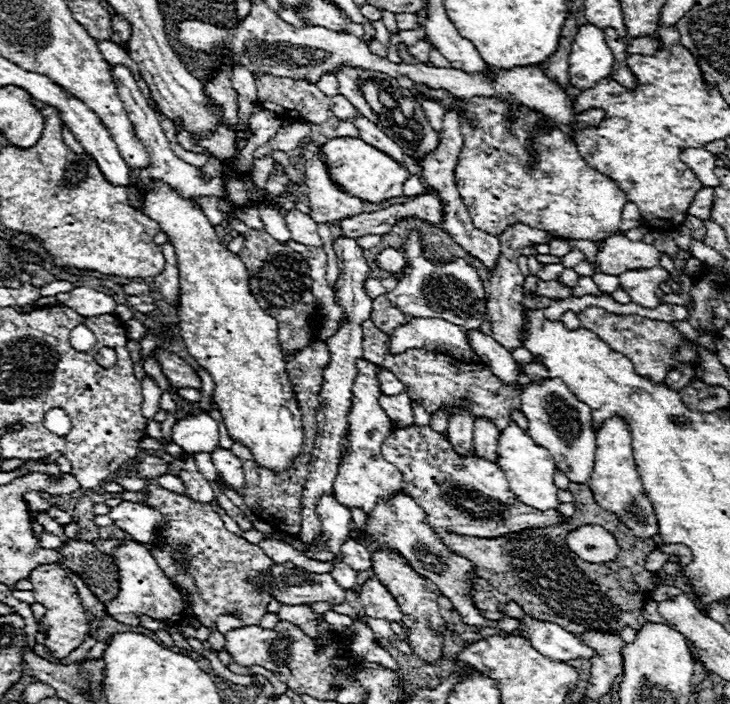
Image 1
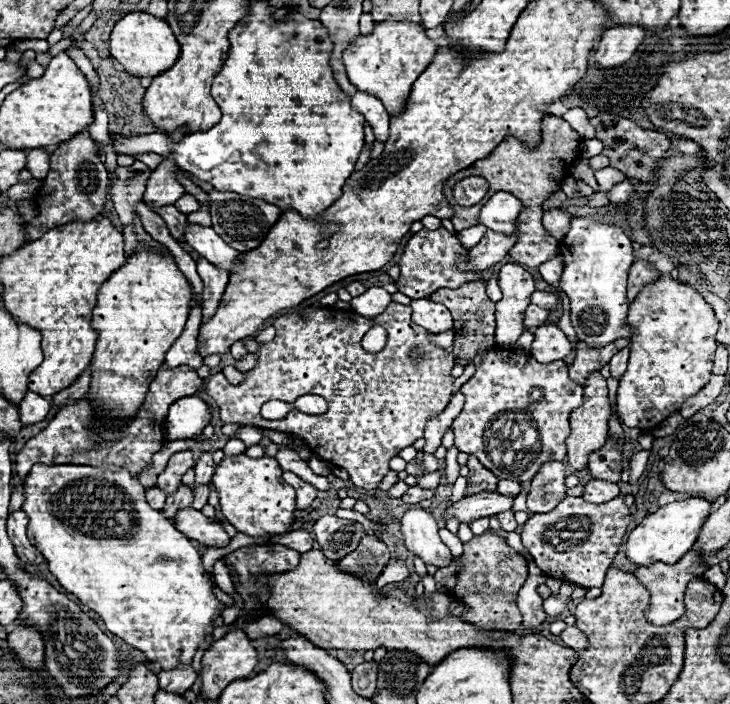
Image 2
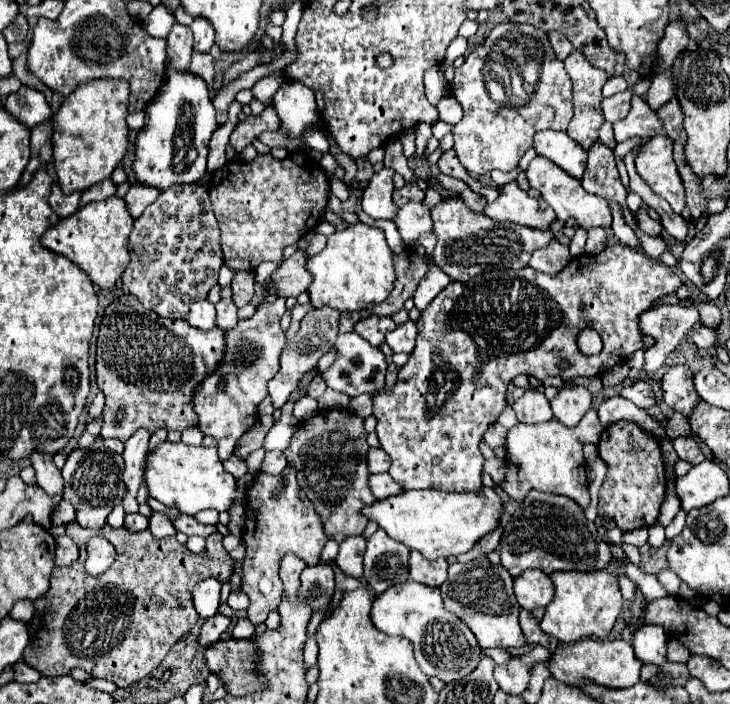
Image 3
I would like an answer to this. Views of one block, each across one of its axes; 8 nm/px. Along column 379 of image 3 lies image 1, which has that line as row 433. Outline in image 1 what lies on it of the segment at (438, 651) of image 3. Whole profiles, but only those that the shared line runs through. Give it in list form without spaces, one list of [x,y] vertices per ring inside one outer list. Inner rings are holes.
[[[610,418],[604,422],[604,426],[596,432],[596,452],[594,452],[594,468],[588,480],[588,486],[592,488],[594,500],[610,510],[616,512],[620,516],[620,520],[632,528],[632,532],[640,538],[652,538],[654,534],[658,534],[658,522],[656,522],[656,514],[652,508],[652,502],[648,500],[642,482],[640,482],[640,474],[636,470],[634,464],[634,454],[632,454],[632,436],[628,430],[628,424],[620,418]]]

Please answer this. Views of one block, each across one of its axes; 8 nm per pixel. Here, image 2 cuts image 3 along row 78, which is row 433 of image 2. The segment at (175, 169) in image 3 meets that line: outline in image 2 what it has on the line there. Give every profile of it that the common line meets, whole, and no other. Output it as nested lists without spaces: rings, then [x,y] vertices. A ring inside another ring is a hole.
[[[186,396],[170,404],[164,420],[164,440],[190,440],[198,438],[210,424],[210,410],[198,396]]]

